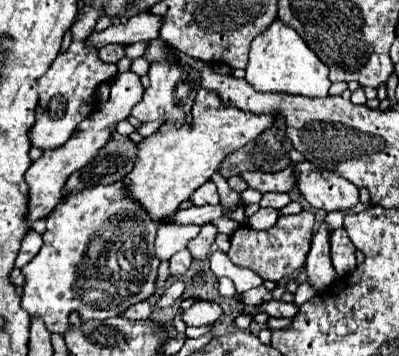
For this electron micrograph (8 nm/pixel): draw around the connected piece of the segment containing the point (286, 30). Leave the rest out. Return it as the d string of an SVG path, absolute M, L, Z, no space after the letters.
M280 19L270 23L266 31L254 37L244 79L256 91L292 93L304 97L326 97L330 89L328 67L314 55L314 51L310 51L310 47L306 47L304 39L292 27L286 27Z

